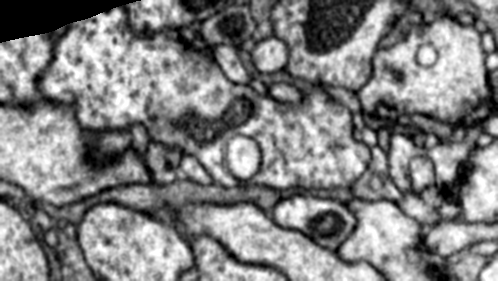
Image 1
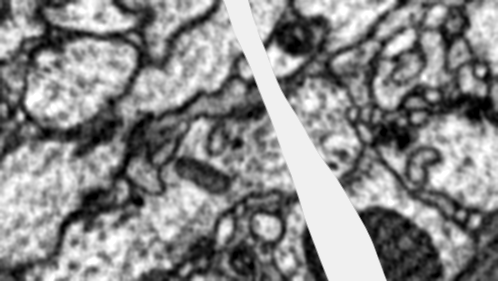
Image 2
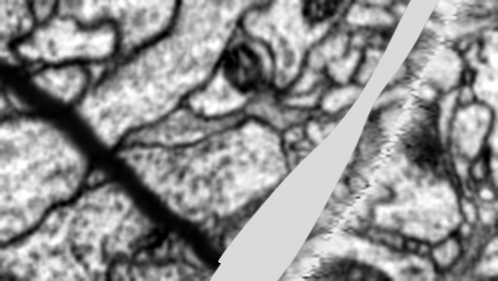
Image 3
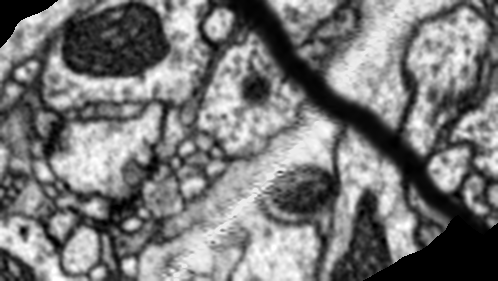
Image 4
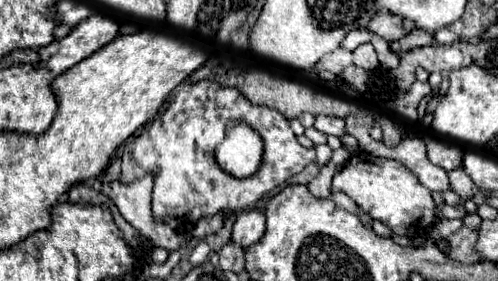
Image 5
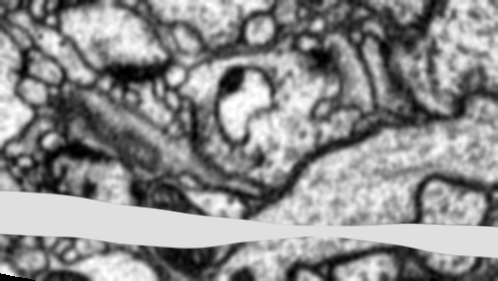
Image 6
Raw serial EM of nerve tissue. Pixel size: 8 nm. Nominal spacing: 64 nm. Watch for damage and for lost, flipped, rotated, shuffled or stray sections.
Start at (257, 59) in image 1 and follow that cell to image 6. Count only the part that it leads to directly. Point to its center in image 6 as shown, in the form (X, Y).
(259, 29)

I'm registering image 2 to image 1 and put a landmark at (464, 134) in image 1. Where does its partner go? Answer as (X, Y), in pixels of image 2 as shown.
(462, 87)

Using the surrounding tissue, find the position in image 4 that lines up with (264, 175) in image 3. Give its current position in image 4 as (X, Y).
(216, 105)

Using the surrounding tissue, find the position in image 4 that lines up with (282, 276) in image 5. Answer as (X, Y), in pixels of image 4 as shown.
(160, 3)

